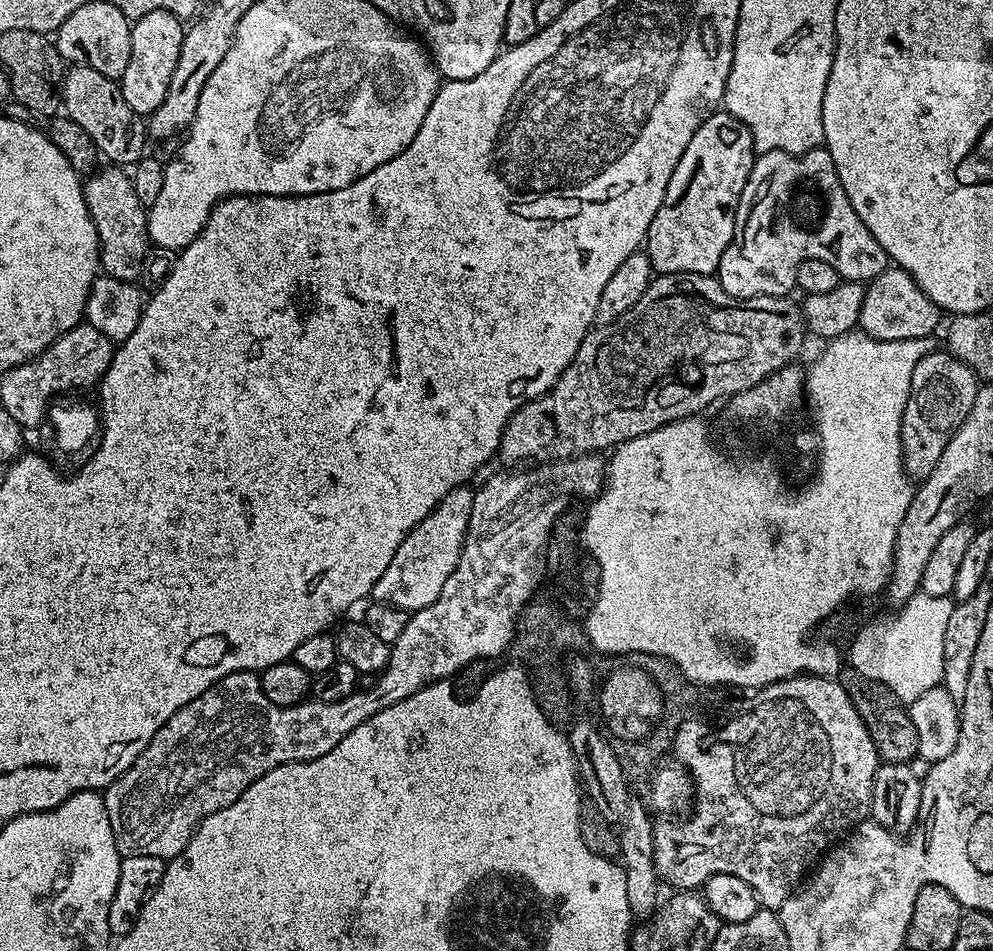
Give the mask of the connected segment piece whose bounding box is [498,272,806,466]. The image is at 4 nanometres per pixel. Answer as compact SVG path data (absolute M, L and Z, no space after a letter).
M666 272L657 275L646 290L646 294L642 294L642 298L638 298L638 302L634 302L634 306L630 306L630 310L626 310L622 318L618 318L613 324L602 324L589 330L582 346L578 346L578 354L574 354L570 366L566 366L556 385L546 395L522 405L508 419L507 426L502 430L498 460L501 460L504 463L501 465L504 466L524 466L529 462L555 462L570 460L577 456L600 454L603 453L603 448L615 449L628 440L638 438L642 434L650 434L650 430L661 428L675 420L699 417L700 411L710 407L719 396L731 398L740 392L750 390L779 368L793 363L797 359L795 356L799 354L800 347L804 344L804 336L806 337L804 318L801 309L797 305L795 308L790 301L791 299L783 296L755 296L749 300L739 300L726 294L726 290L722 290L719 279L715 275L703 276L697 272Z

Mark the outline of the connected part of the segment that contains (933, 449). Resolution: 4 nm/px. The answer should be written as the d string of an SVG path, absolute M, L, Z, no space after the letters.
M947 350L927 352L918 362L918 366L914 366L914 374L910 378L910 394L904 407L900 427L904 471L913 481L923 480L930 474L930 470L934 470L934 466L938 466L938 458L942 458L942 450L946 450L946 442L950 442L952 433L958 430L958 426L962 426L963 420L969 414L977 389L976 375L957 356L953 356Z

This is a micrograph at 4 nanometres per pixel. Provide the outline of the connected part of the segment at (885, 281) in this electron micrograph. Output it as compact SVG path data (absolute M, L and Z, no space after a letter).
M889 266L874 279L867 281L862 298L859 331L882 342L899 340L923 340L931 337L940 324L942 309L910 278L906 270Z

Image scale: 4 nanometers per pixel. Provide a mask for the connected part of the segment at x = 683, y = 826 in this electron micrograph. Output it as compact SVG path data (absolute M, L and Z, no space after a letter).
M801 674L789 676L786 680L776 680L765 688L753 691L736 708L736 713L725 722L721 728L704 728L703 719L693 719L686 722L677 734L674 756L690 773L694 789L694 803L690 808L689 820L664 818L655 825L653 830L653 864L661 881L673 880L680 890L696 890L718 874L730 874L734 878L742 878L746 886L756 891L756 899L765 909L779 910L782 902L797 891L798 885L809 875L810 869L843 837L852 831L862 820L869 819L872 811L872 787L876 767L881 764L880 755L876 752L874 742L870 738L870 730L858 718L858 710L854 702L846 694L839 679L827 676Z

